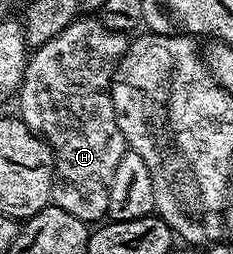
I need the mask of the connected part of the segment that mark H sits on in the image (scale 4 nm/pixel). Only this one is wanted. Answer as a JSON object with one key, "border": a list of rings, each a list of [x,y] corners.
{"border":[[[78,17],[63,33],[51,37],[42,47],[28,56],[25,76],[16,92],[21,122],[35,135],[44,137],[53,149],[53,198],[52,206],[79,217],[86,225],[96,224],[107,216],[107,197],[111,189],[111,177],[125,156],[127,144],[117,124],[113,98],[109,88],[113,70],[129,48],[130,40],[120,31],[107,29],[97,17]]]}

